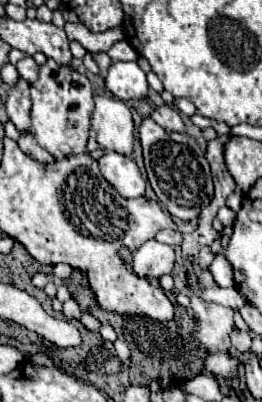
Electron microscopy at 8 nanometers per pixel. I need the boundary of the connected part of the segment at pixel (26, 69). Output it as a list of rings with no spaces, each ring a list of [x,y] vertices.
[[[25,55],[19,63],[17,63],[17,71],[23,79],[27,79],[29,83],[33,83],[37,79],[37,63],[33,61],[31,55]]]

